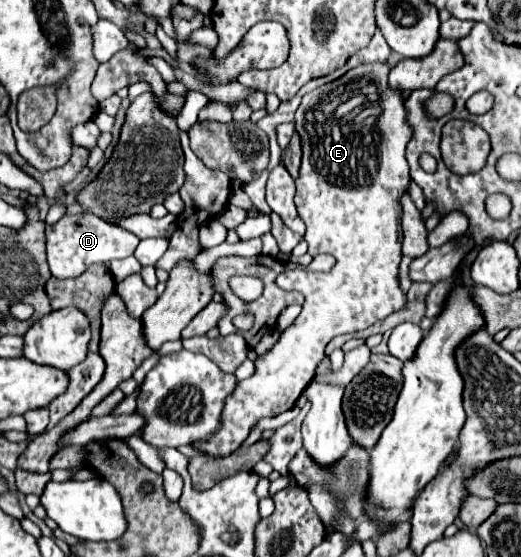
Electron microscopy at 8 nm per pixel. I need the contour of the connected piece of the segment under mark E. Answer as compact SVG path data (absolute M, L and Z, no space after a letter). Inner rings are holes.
M383 63L383 65L359 65L359 67L353 67L349 69L343 77L307 93L295 113L295 127L297 127L297 133L301 135L301 145L303 145L303 161L301 161L301 169L299 169L299 177L297 177L297 193L295 193L295 205L297 205L297 211L299 211L299 217L303 219L303 223L307 225L307 231L305 231L305 241L309 245L309 253L311 255L317 255L317 253L331 253L337 263L335 267L329 271L329 273L312 273L303 269L287 270L285 273L281 273L277 277L277 285L281 285L281 289L287 289L287 291L301 291L305 295L305 303L303 303L303 311L301 315L295 319L295 323L285 329L281 333L281 339L277 341L277 345L263 357L257 357L255 359L255 375L245 379L245 381L239 381L239 385L235 387L235 393L231 393L231 397L227 397L227 405L223 409L223 429L219 435L215 435L215 439L211 441L203 441L203 445L199 445L199 449L207 451L209 455L213 457L227 457L229 453L237 451L239 445L247 439L249 435L249 429L263 417L275 417L287 409L291 409L295 405L295 401L299 399L299 395L303 393L303 389L311 383L313 375L315 375L315 369L317 365L321 363L321 359L325 357L325 347L327 343L335 337L335 335L341 335L341 333L357 333L357 331L363 331L367 329L369 325L373 325L375 321L381 321L385 319L389 313L393 311L399 311L403 305L405 305L405 293L399 289L399 281L397 281L397 273L399 273L399 261L401 261L401 203L399 203L399 197L407 191L407 185L411 181L409 177L409 165L405 161L405 145L407 141L411 139L411 127L405 123L405 107L403 107L403 97L401 97L401 91L395 91L389 87L387 83L387 75L389 75L389 65Z

